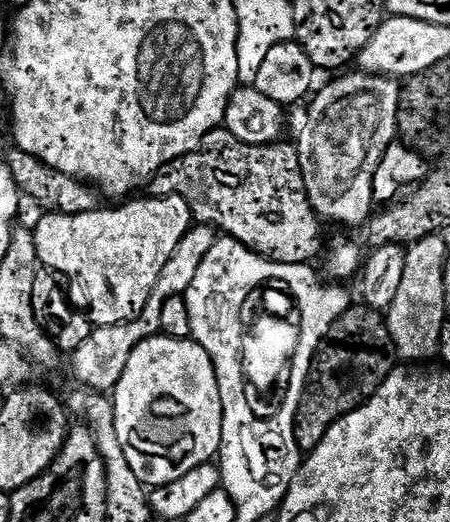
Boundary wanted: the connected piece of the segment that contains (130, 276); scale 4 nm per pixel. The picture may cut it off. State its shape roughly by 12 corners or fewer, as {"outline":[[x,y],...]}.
{"outline":[[181,196],[47,212],[40,263],[92,327],[139,317],[193,225]]}

